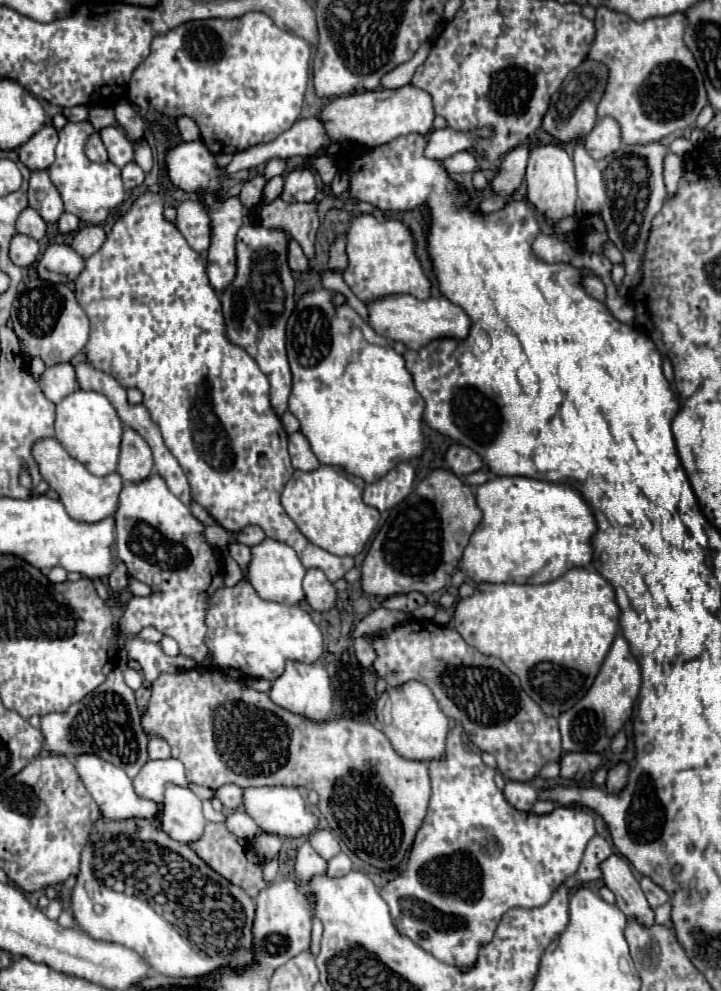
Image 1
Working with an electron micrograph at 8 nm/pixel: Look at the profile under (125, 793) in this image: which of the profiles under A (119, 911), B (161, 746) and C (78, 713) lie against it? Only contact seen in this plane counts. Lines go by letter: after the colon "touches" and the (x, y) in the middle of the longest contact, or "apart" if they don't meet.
A: touches (135, 817)
B: apart
C: touches (105, 760)

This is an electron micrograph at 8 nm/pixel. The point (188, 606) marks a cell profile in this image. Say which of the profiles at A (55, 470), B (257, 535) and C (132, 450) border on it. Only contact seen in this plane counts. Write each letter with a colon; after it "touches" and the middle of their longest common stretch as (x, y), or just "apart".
A: touches (118, 499)
B: apart
C: touches (139, 480)

